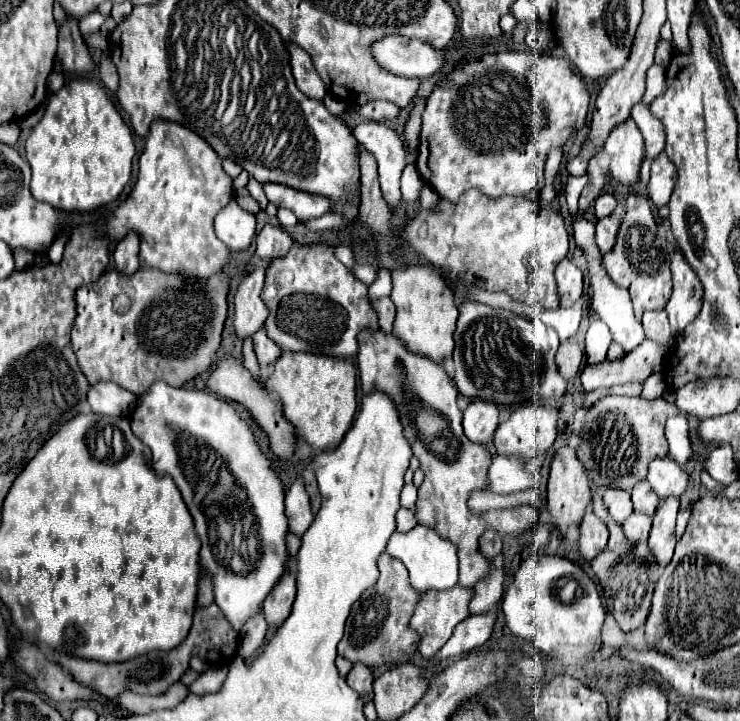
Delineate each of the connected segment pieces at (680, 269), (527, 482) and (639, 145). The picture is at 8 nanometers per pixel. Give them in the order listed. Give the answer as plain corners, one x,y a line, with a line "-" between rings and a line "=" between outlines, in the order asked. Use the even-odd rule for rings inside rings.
673,250
671,254
671,274
673,274
673,294
665,304
665,312
671,322
673,334
681,334
681,330
693,322
697,312
701,310
701,282
697,280
689,262
681,250
=
495,456
487,472
487,490
499,494
511,494
527,490
535,484
533,474
525,470
525,462
515,456
=
633,120
623,122
609,134
605,152
611,156
609,172
615,182
625,186
635,186
639,182
643,148
643,136

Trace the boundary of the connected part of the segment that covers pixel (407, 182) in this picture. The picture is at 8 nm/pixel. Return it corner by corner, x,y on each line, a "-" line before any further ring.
409,164
409,166
403,170
403,176
401,176
403,200
409,202
409,204
419,202
421,188
423,188
423,180
421,180
421,176
419,176
419,172
417,172
417,166
415,166
415,164

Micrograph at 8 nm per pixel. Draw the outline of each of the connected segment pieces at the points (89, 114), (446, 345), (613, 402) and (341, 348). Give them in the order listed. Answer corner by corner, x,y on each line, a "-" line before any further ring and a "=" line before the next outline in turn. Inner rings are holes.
77,78
67,82
59,92
49,94
45,114
39,120
39,124
31,130
25,142
25,150
27,150
27,162
31,164
33,170
31,194
39,202
47,202
57,210
67,210
67,212
99,210
101,206
113,202
131,180
133,156
135,156
131,128
123,122
113,102
107,98
105,90
95,80
=
401,266
391,270
393,276
393,292
391,300
397,306
397,318
393,326
393,334
409,346
411,352
431,358
433,362
443,362
453,354
453,332
459,310
455,306
453,290
445,284
437,270
429,266
=
605,396
585,412
585,428
577,448
589,480
601,488
619,488
631,492
647,476
647,466
659,456
667,456
665,420
677,414
673,402
663,396
647,400
643,396
=
293,244
289,254
271,260
261,298
269,308
267,336
289,352
355,358
357,334
365,328
379,330
379,318
367,298
367,286
337,260
333,244

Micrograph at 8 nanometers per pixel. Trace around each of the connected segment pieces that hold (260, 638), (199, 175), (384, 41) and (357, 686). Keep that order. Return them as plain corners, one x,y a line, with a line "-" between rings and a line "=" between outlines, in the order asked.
263,614
249,618
249,622
245,622
245,626
241,628
241,650
239,650
241,656
243,658
253,656
263,646
265,634
267,634
267,622
=
155,120
151,124
151,134
147,138
145,150
139,158
139,178
125,202
113,212
109,212
109,238
121,240
129,230
139,232
141,236
141,260
147,266
159,268
163,272
185,272
187,276
197,276
201,280
219,272
229,262
227,246
213,232
215,214
231,200
233,188
231,178
221,166
217,152
195,132
187,130
181,124
169,120
=
385,36
369,46
375,62
399,76
427,78
441,70
443,52
433,50
421,40
409,40
403,36
=
353,664
351,672
347,674
347,684
361,696
365,704
373,700
373,674
365,664

